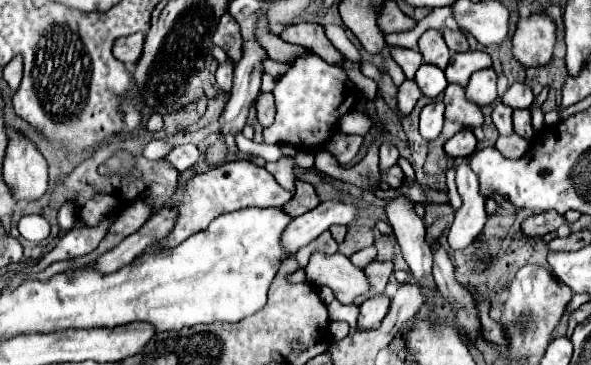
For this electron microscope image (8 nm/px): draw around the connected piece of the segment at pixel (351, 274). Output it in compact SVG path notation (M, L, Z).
M313 253L309 259L309 265L305 267L307 281L319 285L327 285L333 289L335 297L341 303L355 303L359 295L365 295L371 291L371 285L363 273L363 269L355 267L349 257L335 253L335 255L323 255Z

